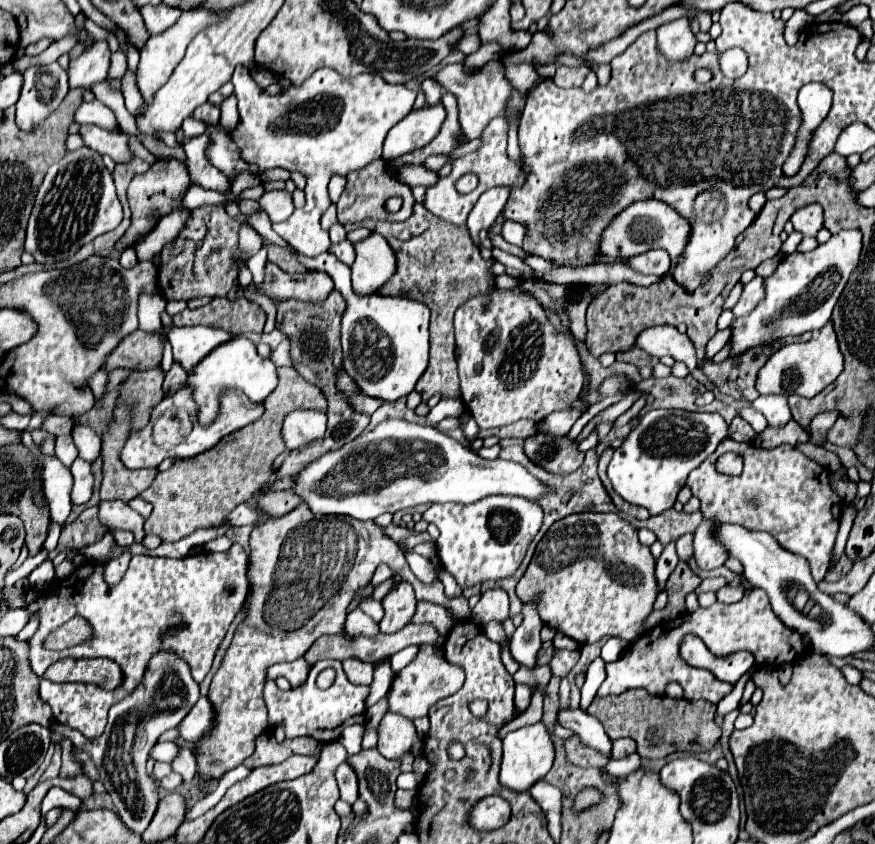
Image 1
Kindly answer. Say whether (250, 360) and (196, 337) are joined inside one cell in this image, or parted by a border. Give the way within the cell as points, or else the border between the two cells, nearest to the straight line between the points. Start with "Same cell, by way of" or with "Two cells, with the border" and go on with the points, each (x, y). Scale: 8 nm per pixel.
Two cells, with the border (188, 375), (193, 373), (199, 362), (202, 362), (202, 359), (205, 359), (215, 348), (221, 346), (222, 343), (227, 343), (235, 336)

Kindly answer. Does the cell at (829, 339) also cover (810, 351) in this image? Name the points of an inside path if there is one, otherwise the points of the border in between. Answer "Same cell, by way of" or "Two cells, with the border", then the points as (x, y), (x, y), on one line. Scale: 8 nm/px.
Same cell, by way of (821, 350)

